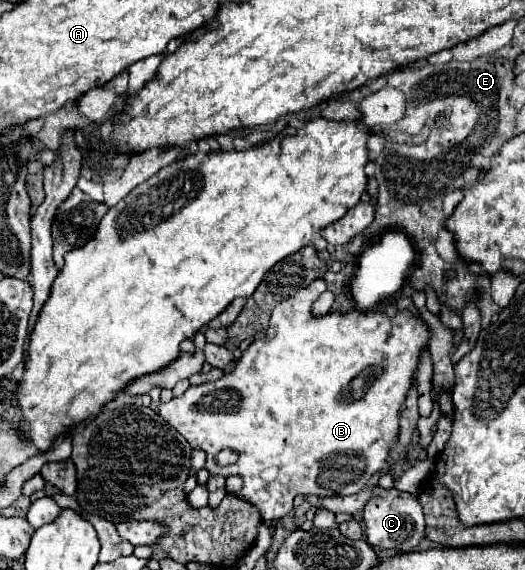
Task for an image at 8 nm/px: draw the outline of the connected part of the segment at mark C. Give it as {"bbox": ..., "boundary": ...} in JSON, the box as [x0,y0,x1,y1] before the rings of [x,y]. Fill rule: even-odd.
{"bbox":[363,487,425,551],"boundary":[[[375,487],[373,497],[363,509],[363,525],[367,543],[381,549],[397,549],[397,551],[413,551],[419,541],[425,537],[425,519],[417,497],[411,493],[401,493],[397,489],[383,489]]]}

